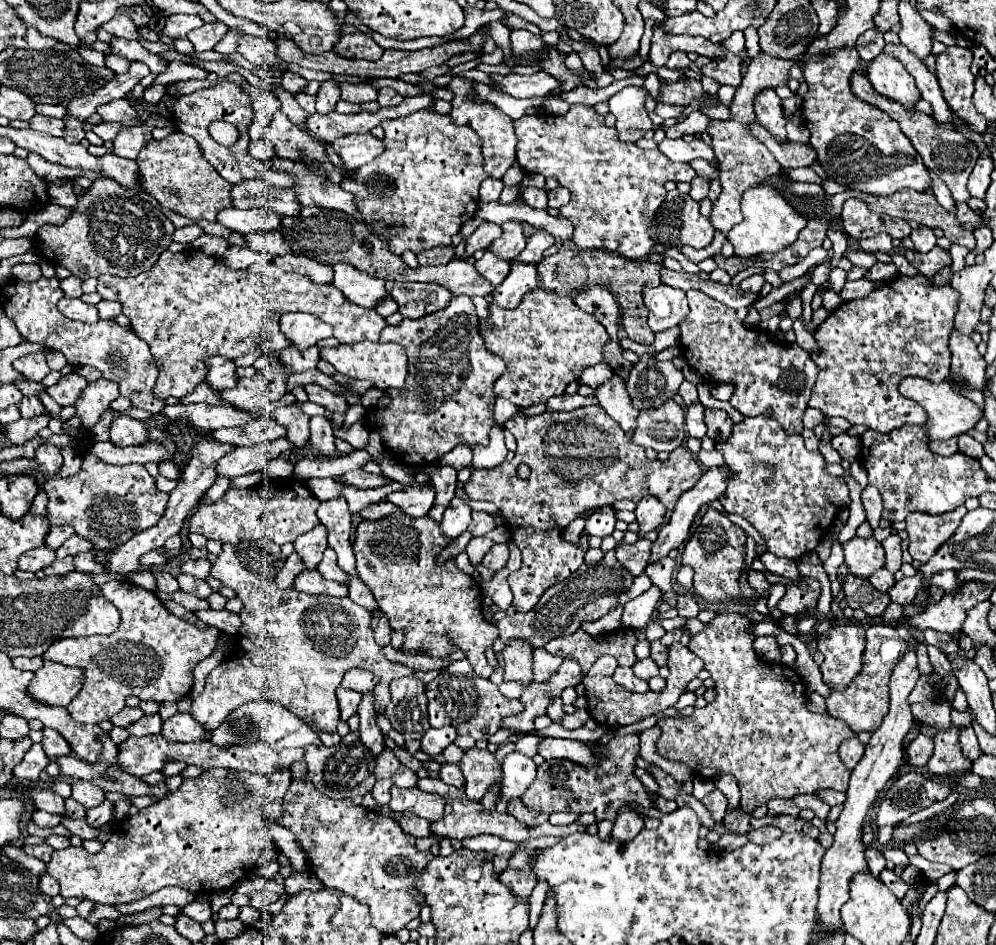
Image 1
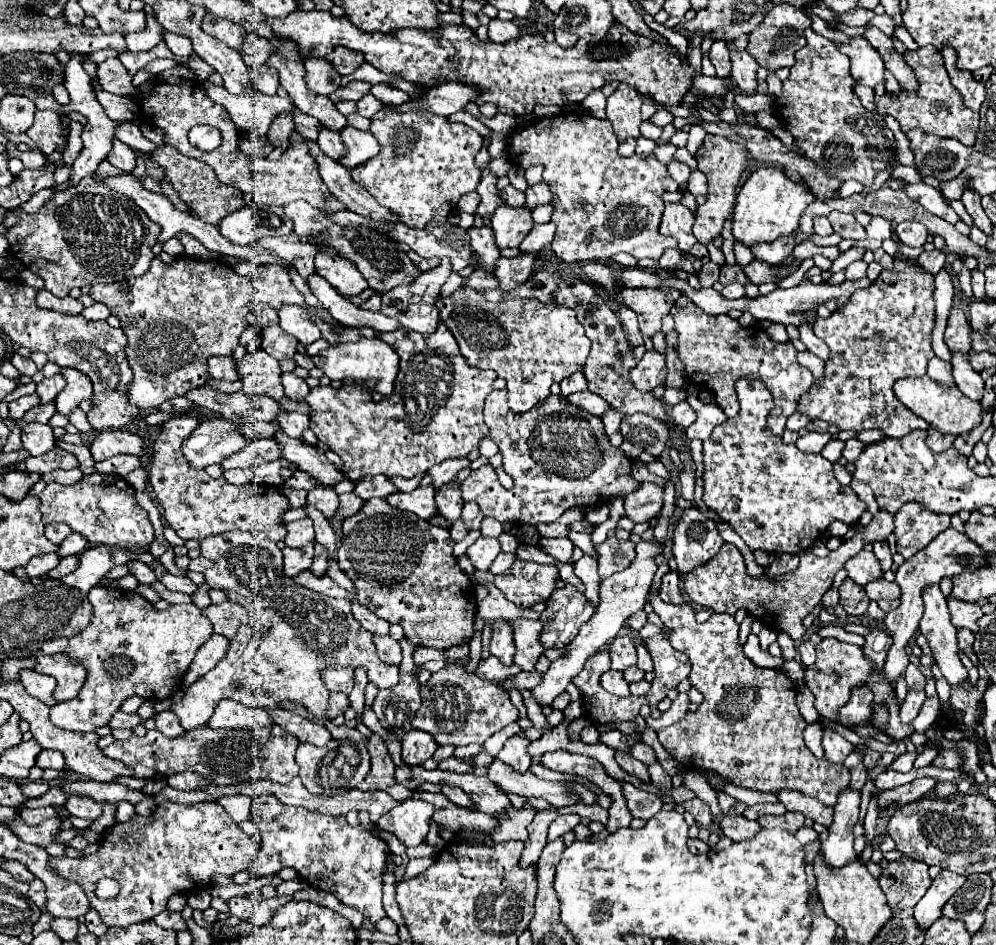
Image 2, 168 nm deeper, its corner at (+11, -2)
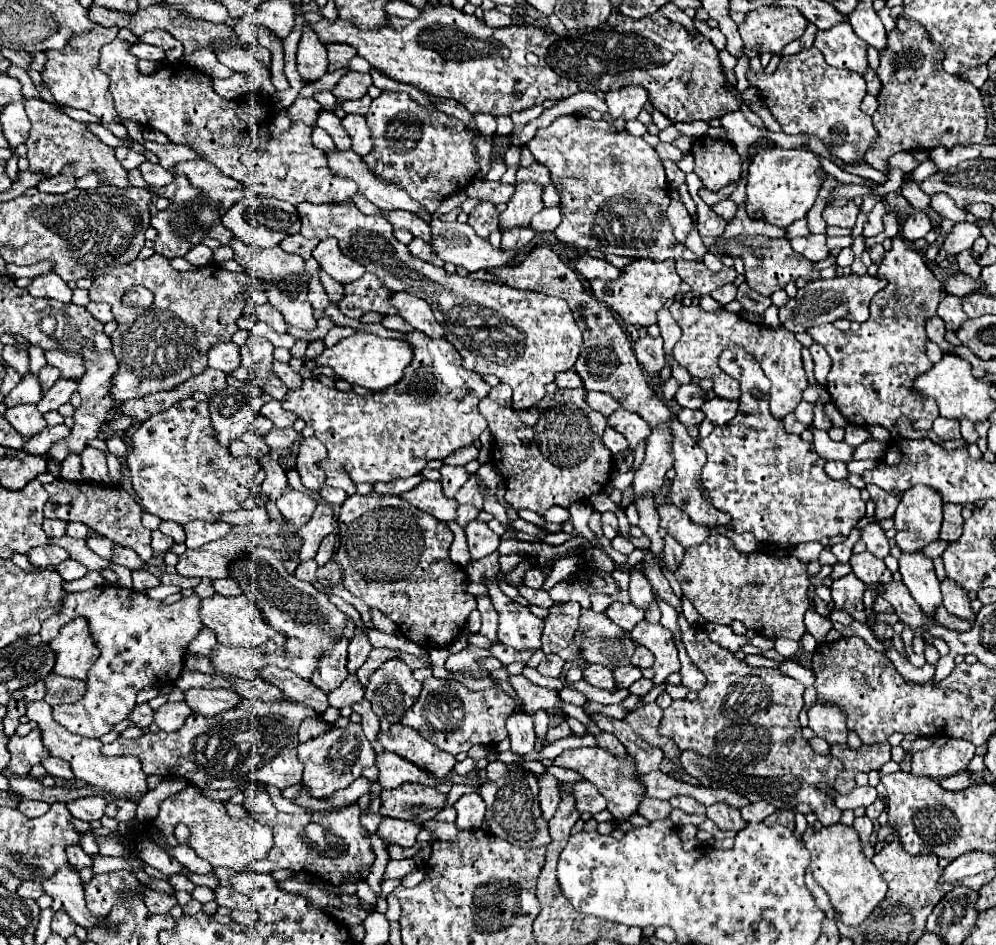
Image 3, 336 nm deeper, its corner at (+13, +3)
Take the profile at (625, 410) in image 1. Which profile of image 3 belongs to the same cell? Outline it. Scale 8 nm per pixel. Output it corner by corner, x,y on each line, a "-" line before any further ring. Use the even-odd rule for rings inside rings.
608,425
608,427
606,427
606,431
604,431
604,445
612,451
612,455
614,455
614,457
616,457
618,453
622,453
622,451
630,449
630,447
628,447
626,437
624,437
622,433
614,431
610,425

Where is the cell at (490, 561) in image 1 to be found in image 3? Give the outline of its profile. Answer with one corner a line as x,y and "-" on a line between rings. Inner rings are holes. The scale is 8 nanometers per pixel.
474,519
466,525
466,539
468,539
468,549
472,559
482,559
494,551
498,551
500,537
488,529
486,523

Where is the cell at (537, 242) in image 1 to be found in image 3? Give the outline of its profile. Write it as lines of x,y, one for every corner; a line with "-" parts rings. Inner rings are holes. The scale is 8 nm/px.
550,207
550,209
542,209
530,221
530,229
534,229
536,233
552,233
558,223
560,223
560,209
558,207

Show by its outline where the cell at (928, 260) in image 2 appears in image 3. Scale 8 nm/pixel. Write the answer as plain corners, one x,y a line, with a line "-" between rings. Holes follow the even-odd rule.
970,221
956,223
954,229
952,229
952,233
950,233
950,235
946,237
946,241
942,243
940,253
938,253
936,259
930,261
930,263
932,263
932,265
940,265
942,259
954,257
954,255
958,255
960,251
970,249
976,237
980,237
980,225
978,225
978,223
970,223

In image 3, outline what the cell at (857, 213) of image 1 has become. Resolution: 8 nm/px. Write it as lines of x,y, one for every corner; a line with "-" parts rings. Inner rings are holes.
854,201
846,203
844,207
826,207
822,213
828,225
838,225
838,227
848,227
848,229
854,227
856,215
858,215
858,207

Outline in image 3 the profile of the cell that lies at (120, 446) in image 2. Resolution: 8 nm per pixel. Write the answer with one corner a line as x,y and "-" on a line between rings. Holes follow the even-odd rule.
94,447
82,451
82,477
86,481
96,481
99,485
114,485
109,476
106,453

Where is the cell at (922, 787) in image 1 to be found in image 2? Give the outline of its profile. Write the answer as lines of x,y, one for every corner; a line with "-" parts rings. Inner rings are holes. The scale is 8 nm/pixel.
940,782
934,792
938,798
952,798
958,792
958,786
954,782

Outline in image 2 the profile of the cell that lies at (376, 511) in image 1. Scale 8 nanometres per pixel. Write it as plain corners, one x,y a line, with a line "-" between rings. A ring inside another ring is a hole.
340,494
338,498
340,498
340,506
338,506
340,516
354,516
364,504
364,500
358,498
356,494

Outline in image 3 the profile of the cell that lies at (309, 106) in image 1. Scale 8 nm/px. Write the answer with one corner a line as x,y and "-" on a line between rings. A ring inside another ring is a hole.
312,127
312,143
314,143
318,149
322,149
322,151
334,149
332,137
330,137
324,129
320,129
320,127

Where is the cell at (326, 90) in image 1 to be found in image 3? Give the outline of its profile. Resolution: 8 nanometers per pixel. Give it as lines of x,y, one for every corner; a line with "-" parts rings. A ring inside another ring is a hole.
306,25
298,51
296,51
296,67
304,81
312,83
318,81
322,75
328,73
328,55
326,47
320,43
318,35

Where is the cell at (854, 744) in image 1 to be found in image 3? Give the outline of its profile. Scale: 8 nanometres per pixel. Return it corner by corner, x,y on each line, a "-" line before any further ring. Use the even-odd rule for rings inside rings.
814,703
808,711
808,727
822,739
826,739
830,745
834,743
846,743
846,723
844,723
844,713
840,707
828,707
828,703

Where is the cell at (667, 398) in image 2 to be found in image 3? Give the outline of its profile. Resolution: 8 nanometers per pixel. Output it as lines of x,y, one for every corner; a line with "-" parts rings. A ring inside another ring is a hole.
688,383
688,385
680,385
674,401
680,407
688,407
688,409
700,409
700,403
704,403
704,391
698,383

